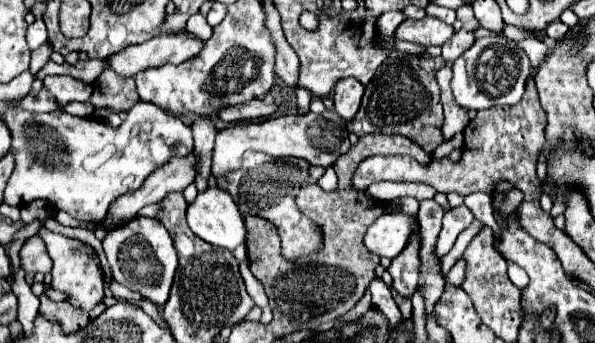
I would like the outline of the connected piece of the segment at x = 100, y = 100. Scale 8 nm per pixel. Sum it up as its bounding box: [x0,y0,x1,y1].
[90,68,140,114]

